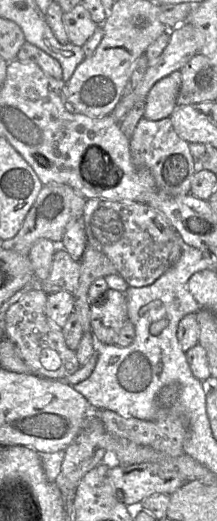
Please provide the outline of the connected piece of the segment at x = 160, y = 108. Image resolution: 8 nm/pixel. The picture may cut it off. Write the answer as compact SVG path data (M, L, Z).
M174 71L157 81L145 99L143 117L158 121L169 117L177 107L177 96L181 85L181 72Z

